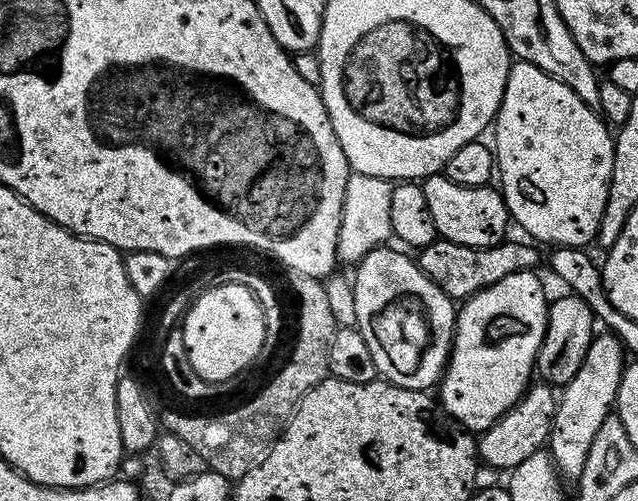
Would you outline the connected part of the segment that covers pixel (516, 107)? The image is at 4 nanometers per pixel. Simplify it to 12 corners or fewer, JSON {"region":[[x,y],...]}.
{"region":[[514,60],[495,118],[510,218],[585,247],[607,203],[614,134]]}

